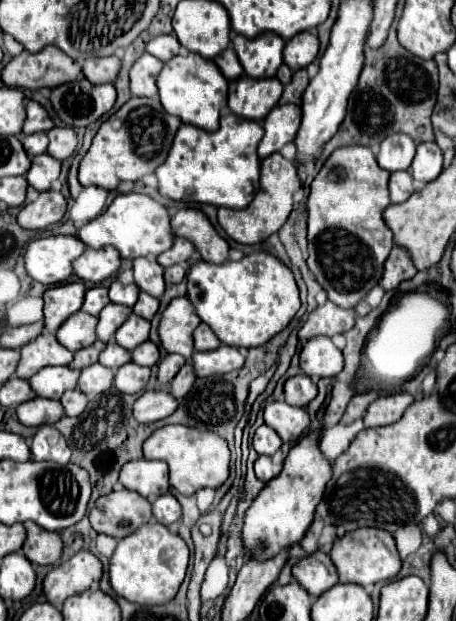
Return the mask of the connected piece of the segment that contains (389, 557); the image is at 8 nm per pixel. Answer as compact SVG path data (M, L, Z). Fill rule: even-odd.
M360 527L350 533L346 533L342 539L338 539L330 551L330 559L338 569L340 583L358 583L362 587L374 585L378 581L394 579L402 567L394 537L376 527Z

